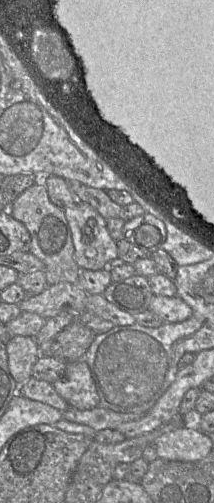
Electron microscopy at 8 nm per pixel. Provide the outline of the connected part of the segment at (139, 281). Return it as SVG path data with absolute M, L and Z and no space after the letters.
M134 275L118 282L111 282L102 296L118 309L136 316L149 310L154 294L147 277Z

